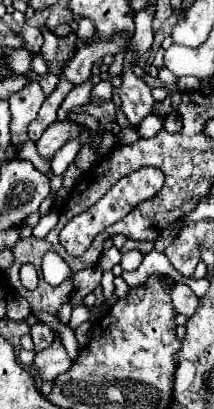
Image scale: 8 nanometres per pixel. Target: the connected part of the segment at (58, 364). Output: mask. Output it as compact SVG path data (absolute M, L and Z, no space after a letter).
M56 339L48 349L36 353L36 359L34 359L32 367L40 371L44 381L54 381L56 375L64 373L70 365L72 365L72 361L70 361L62 341Z

